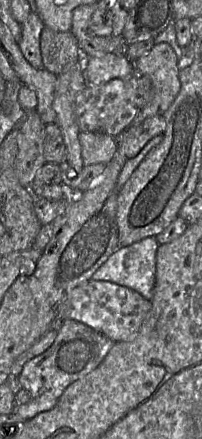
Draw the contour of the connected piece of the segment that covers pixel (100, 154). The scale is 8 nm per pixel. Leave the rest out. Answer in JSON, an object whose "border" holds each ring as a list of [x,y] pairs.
{"border":[[[80,132],[84,166],[96,163],[108,164],[117,152],[116,138],[101,132]]]}

